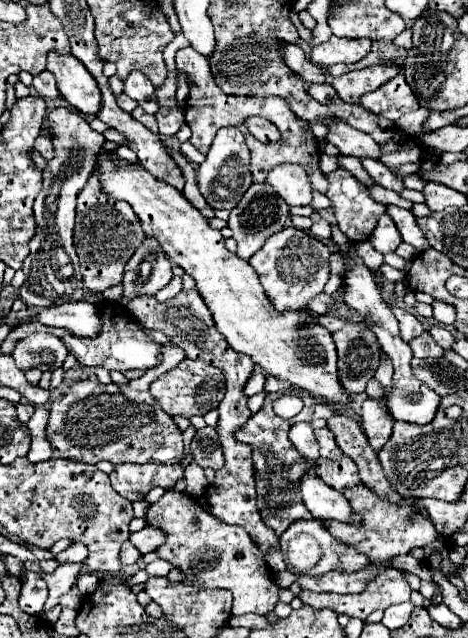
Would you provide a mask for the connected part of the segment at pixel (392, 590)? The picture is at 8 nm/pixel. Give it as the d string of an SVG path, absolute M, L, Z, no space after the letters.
M390 567L390 569L382 571L382 575L376 575L376 577L370 581L370 585L368 585L362 593L358 593L358 595L314 593L314 591L302 589L298 597L304 605L310 605L310 607L314 607L314 609L324 609L324 607L326 607L326 609L332 609L332 611L336 611L336 613L346 613L346 615L350 615L350 617L358 617L358 619L364 621L372 611L378 611L378 609L384 611L384 609L388 609L390 605L408 601L408 599L410 599L410 593L412 593L412 589L410 589L408 581L404 579L404 573L402 573L402 571L396 571L394 567Z

